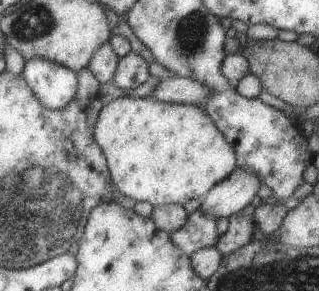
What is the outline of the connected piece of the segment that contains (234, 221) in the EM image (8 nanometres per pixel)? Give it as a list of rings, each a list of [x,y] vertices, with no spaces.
[[[234,214],[229,218],[229,229],[219,238],[218,248],[223,255],[230,255],[254,240],[256,234],[256,218]]]

